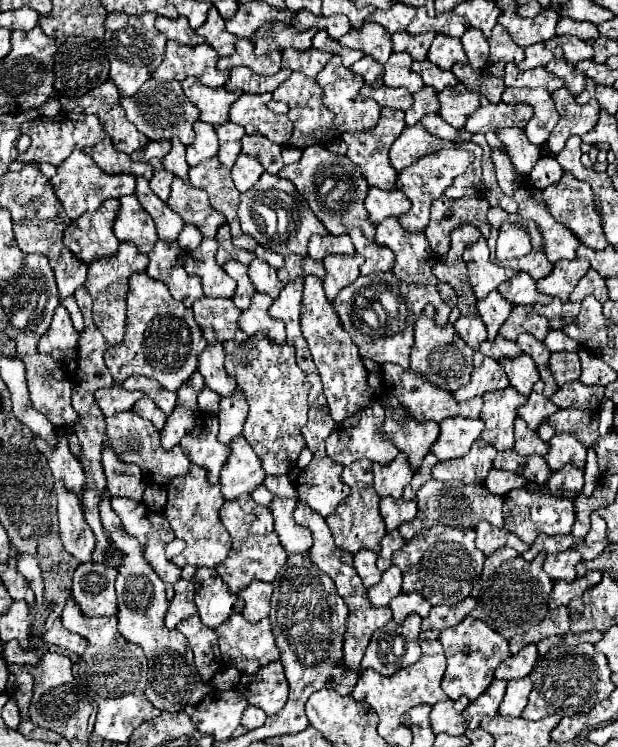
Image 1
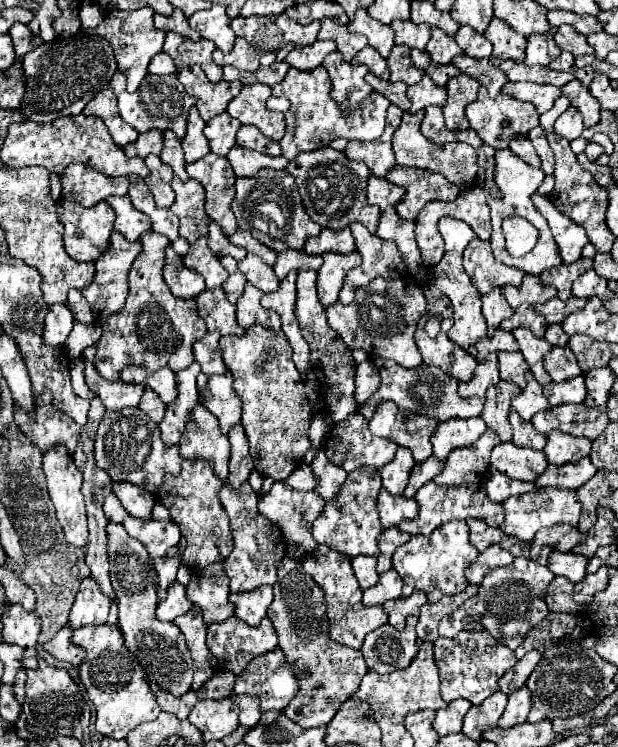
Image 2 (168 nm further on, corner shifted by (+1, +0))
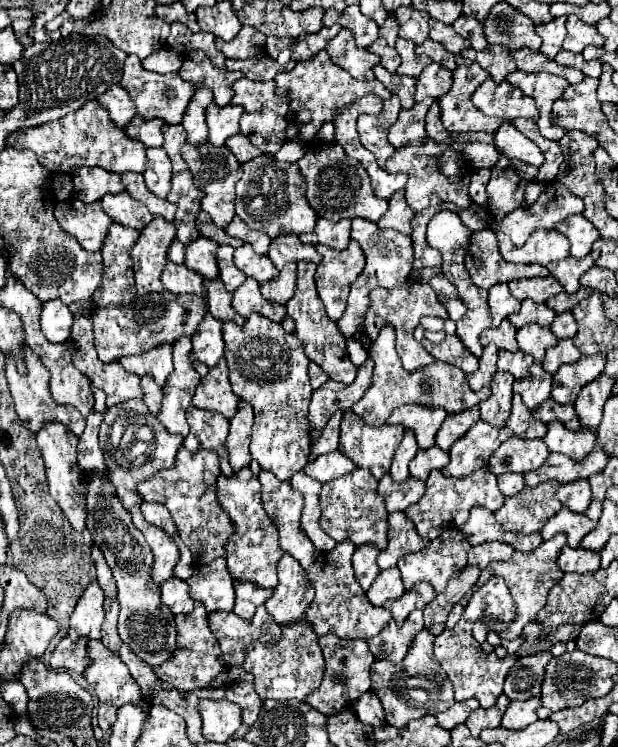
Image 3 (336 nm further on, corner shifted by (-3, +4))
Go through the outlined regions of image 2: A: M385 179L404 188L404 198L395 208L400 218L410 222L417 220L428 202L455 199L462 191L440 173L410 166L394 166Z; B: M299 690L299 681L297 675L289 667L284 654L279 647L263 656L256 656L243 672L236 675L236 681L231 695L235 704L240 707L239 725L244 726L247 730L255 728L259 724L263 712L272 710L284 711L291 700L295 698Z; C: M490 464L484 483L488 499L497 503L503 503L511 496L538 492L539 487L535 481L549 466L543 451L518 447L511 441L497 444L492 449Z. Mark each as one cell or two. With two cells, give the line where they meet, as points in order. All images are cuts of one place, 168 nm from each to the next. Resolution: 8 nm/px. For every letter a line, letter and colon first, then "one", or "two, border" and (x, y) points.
A: one
B: two, border (233, 693), (253, 695), (259, 700), (262, 712)
C: two, border (491, 467), (512, 478), (534, 483)

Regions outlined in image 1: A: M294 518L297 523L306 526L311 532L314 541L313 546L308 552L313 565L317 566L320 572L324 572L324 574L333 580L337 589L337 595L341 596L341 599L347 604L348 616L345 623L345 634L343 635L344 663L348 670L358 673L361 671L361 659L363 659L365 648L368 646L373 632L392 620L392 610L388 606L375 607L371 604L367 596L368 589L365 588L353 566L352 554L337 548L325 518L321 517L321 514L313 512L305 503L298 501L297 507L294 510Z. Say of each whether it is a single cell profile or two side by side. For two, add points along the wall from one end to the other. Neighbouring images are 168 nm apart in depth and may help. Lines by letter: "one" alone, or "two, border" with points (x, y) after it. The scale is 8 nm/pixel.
A: one

